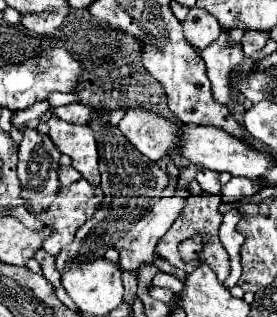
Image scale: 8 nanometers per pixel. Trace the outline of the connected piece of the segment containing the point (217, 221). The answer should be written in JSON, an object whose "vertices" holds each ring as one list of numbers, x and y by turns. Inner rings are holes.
{"vertices":[[190,196,186,208,174,220,172,228,156,246,158,256,166,258,174,268,182,268,182,260,178,256,178,244,192,236,194,232,204,234,208,238,218,236,218,228,222,224,222,212,218,210,220,196]]}

